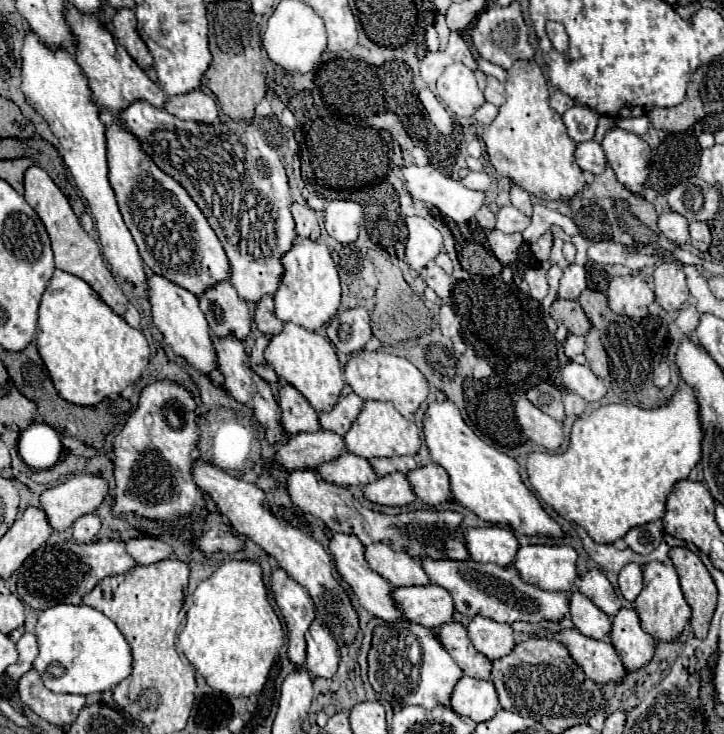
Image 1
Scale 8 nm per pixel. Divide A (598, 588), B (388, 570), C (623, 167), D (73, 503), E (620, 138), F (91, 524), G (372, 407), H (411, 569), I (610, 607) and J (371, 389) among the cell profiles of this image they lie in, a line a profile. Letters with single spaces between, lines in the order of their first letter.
A I
B H
C E
D
F
G
J

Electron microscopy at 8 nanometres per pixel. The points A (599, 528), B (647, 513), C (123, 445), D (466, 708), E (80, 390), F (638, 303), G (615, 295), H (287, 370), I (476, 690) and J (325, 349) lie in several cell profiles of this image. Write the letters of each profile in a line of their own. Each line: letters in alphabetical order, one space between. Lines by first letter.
A B
C
D I
E
F G
H J

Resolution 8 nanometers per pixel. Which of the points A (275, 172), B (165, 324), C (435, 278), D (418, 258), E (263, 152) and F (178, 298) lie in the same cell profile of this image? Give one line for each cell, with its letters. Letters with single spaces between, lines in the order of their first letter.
A E
B F
C
D

